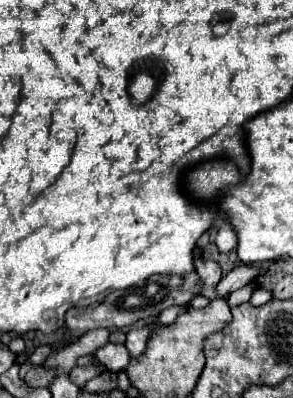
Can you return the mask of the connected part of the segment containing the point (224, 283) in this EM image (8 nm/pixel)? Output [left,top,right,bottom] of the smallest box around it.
[216,266,266,298]

